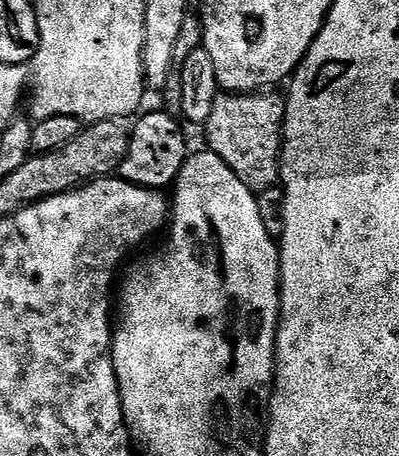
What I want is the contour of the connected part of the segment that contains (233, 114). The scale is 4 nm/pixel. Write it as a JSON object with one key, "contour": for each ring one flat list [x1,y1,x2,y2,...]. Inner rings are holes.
{"contour":[[220,93,215,99,213,113,209,117,209,121,205,125,207,131,206,146,214,151,217,157,221,157,221,161,225,161,225,165,229,165,233,169,233,173,237,173,237,177,241,177,241,181,246,187,251,188,252,191,258,193,264,187,274,187,281,179,281,160,283,157,283,144,285,142,283,137,283,122,287,119,287,101,286,98,279,93]]}

